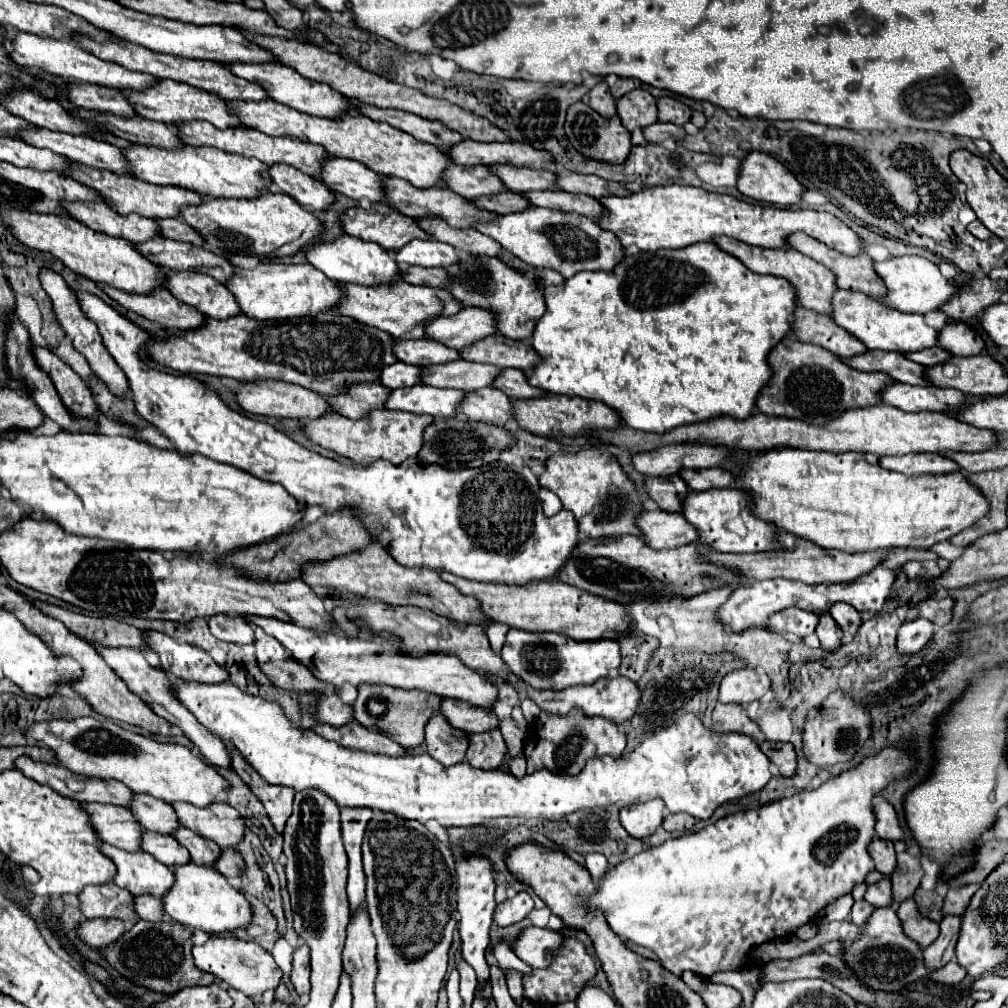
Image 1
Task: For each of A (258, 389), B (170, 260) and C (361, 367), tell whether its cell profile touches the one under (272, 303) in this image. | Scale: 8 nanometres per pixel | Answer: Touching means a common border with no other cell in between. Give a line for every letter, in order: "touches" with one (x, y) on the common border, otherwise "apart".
A: apart
B: touches (232, 277)
C: touches (285, 318)

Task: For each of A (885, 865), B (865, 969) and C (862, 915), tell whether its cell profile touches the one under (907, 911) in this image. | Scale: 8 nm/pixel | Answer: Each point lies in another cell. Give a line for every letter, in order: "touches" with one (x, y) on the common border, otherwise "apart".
A: apart
B: touches (905, 931)
C: apart

